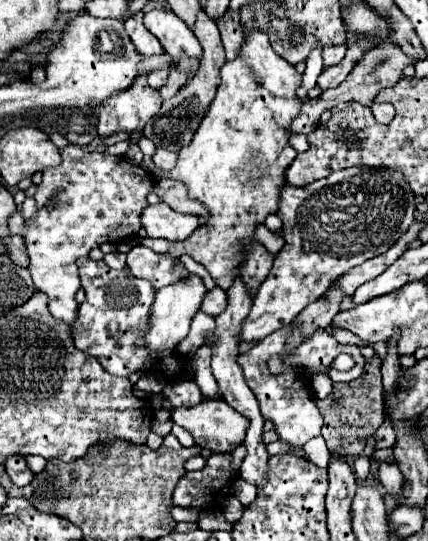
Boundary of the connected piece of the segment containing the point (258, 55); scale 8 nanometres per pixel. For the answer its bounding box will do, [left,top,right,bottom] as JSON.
[140,27,302,289]

